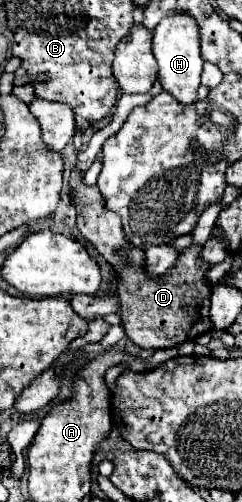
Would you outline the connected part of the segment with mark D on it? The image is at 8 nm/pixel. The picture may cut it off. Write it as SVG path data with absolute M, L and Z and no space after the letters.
M77 168L71 172L69 182L75 204L77 204L77 228L79 232L99 250L99 254L117 270L117 292L121 300L121 320L125 334L143 348L173 348L183 342L195 340L197 336L211 330L209 306L211 306L211 286L207 280L207 272L213 264L203 262L201 250L203 246L191 244L181 250L173 268L169 268L163 276L147 276L147 268L143 268L145 250L127 244L123 236L123 224L119 224L119 216L107 210L103 204L103 196L97 186L85 186Z

